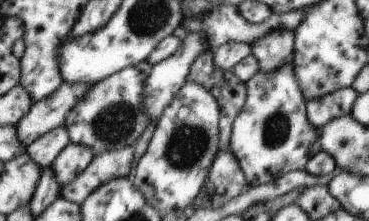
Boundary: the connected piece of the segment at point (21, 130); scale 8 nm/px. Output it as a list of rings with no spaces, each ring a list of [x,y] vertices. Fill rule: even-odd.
[[[63,82],[51,95],[35,102],[16,125],[21,143],[27,147],[48,131],[63,126],[67,114],[91,88],[91,84]]]

